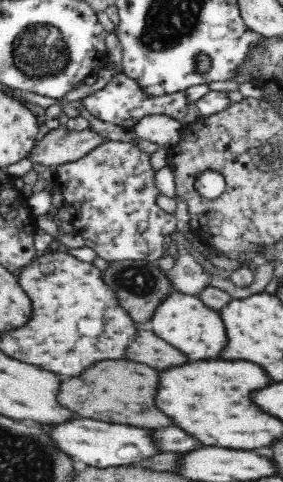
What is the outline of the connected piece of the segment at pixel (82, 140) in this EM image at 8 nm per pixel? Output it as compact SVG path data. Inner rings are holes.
M66 126L50 130L37 141L34 150L30 152L32 162L46 165L50 168L56 165L76 162L94 149L102 146L108 138L94 132L92 128L85 130L69 130Z

